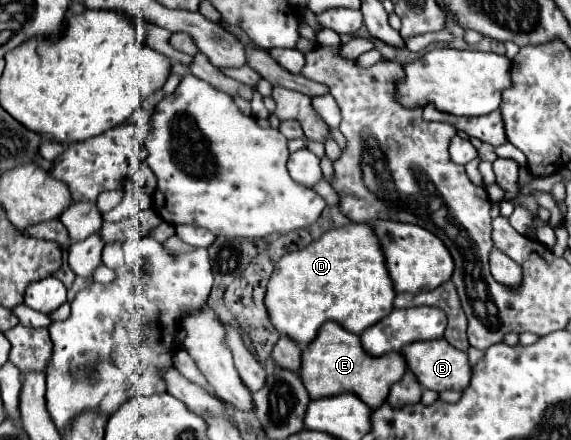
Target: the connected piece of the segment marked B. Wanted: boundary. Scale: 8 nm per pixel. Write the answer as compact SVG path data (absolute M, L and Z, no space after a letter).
M445 339L417 341L413 345L405 345L405 349L401 349L401 353L407 361L407 367L415 373L415 377L419 379L419 383L425 389L433 389L433 391L439 391L439 393L447 391L447 389L463 391L471 381L471 365L467 361L467 353L455 349Z

